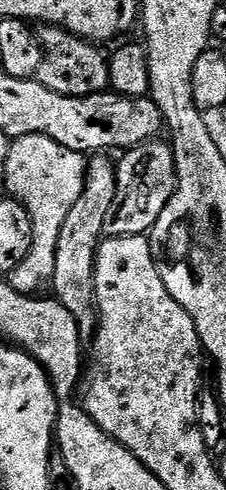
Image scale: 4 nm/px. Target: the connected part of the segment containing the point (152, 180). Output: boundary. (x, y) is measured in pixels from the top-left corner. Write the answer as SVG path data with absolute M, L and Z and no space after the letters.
M156 138L146 144L138 144L122 153L123 161L117 164L117 198L113 198L113 207L109 209L109 218L105 218L104 237L147 236L151 228L161 218L161 210L169 206L177 187L175 178L175 150L170 143L162 144Z

